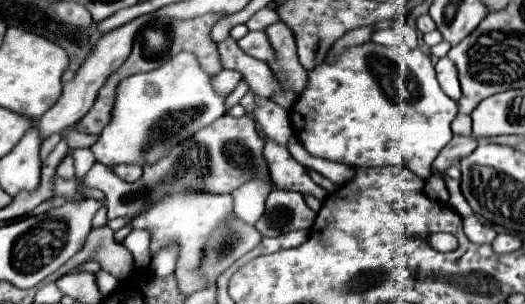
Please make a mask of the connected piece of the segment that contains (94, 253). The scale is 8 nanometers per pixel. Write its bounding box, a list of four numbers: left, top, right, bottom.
[49,226,133,282]

